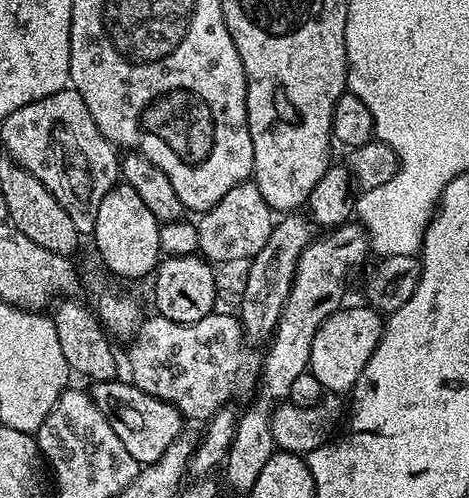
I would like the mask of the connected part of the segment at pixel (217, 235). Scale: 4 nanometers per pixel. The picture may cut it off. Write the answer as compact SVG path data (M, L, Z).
M249 180L230 188L214 208L203 211L199 215L198 228L199 253L213 264L219 262L247 263L270 240L270 232L274 225L274 211L266 204L262 192L255 181Z

